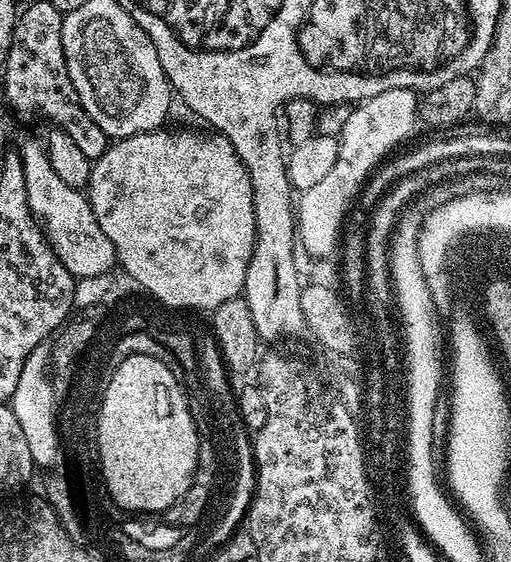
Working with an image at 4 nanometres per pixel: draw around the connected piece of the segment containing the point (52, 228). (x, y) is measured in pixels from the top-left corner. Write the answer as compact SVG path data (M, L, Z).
M27 141L17 150L23 163L25 189L29 199L31 214L43 227L57 259L65 263L65 271L69 271L76 279L80 277L102 277L116 268L115 248L109 243L109 235L101 231L97 219L93 215L93 207L87 201L84 190L66 185L53 171L53 163L49 163L47 150L42 144Z

